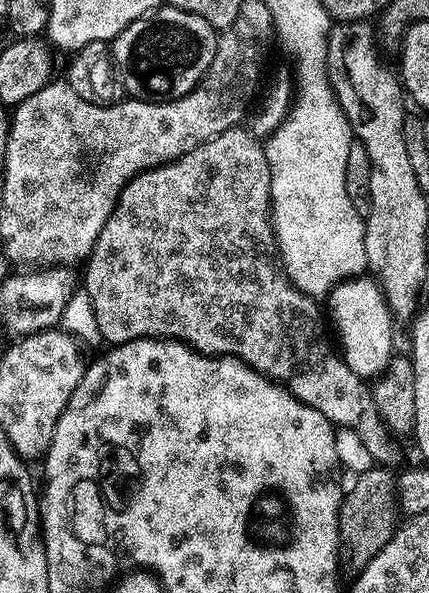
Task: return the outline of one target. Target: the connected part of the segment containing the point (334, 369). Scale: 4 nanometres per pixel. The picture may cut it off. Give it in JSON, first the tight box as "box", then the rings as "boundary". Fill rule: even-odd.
{"box":[82,126,394,465],"boundary":[[[239,126],[231,127],[229,131],[224,131],[218,137],[198,145],[190,153],[178,157],[172,163],[163,163],[160,167],[151,167],[148,171],[140,172],[120,189],[120,195],[116,198],[116,204],[106,225],[102,227],[92,253],[86,260],[88,268],[84,271],[84,283],[82,283],[83,290],[87,291],[90,297],[90,305],[94,305],[94,317],[98,321],[101,340],[108,345],[129,343],[135,339],[179,341],[202,355],[239,359],[247,367],[255,369],[259,375],[264,375],[273,383],[279,383],[294,398],[310,405],[310,409],[318,409],[318,413],[322,413],[322,417],[326,417],[337,428],[358,433],[366,449],[370,449],[373,460],[380,465],[387,464],[387,459],[392,455],[394,441],[378,413],[376,402],[372,400],[372,387],[345,365],[333,344],[333,348],[328,344],[328,339],[324,336],[326,319],[322,314],[321,304],[319,307],[316,304],[319,302],[313,296],[298,290],[288,278],[288,272],[284,270],[280,257],[280,249],[276,246],[276,229],[272,225],[270,165],[264,152],[264,143],[253,135],[251,130],[240,130]]]}

